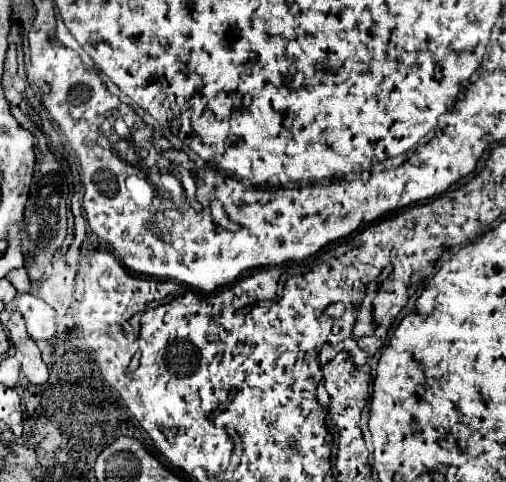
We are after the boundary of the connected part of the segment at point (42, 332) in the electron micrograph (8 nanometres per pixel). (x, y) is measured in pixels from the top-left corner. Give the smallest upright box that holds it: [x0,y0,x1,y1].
[17,295,57,341]

